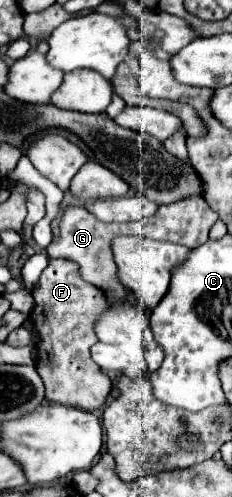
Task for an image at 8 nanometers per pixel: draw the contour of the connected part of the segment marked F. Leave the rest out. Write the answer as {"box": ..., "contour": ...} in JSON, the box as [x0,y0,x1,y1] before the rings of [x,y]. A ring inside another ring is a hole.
{"box":[29,258,111,410],"contour":[[[65,258],[49,260],[39,284],[41,288],[33,292],[35,308],[29,318],[41,334],[41,342],[37,346],[37,372],[47,388],[47,400],[81,410],[97,410],[105,404],[111,390],[109,376],[97,364],[93,364],[89,356],[91,346],[97,342],[93,322],[95,316],[103,312],[103,292],[87,284],[79,276],[77,264]]]}

